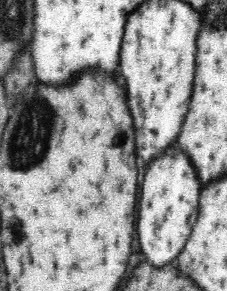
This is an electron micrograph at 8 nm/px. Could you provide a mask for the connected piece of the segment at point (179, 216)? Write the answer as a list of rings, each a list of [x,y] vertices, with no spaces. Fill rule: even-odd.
[[[177,142],[174,144],[176,146],[170,146],[160,158],[154,158],[146,166],[139,193],[138,242],[142,254],[154,268],[162,268],[180,256],[198,216],[201,182],[198,182],[196,169],[183,148]]]

